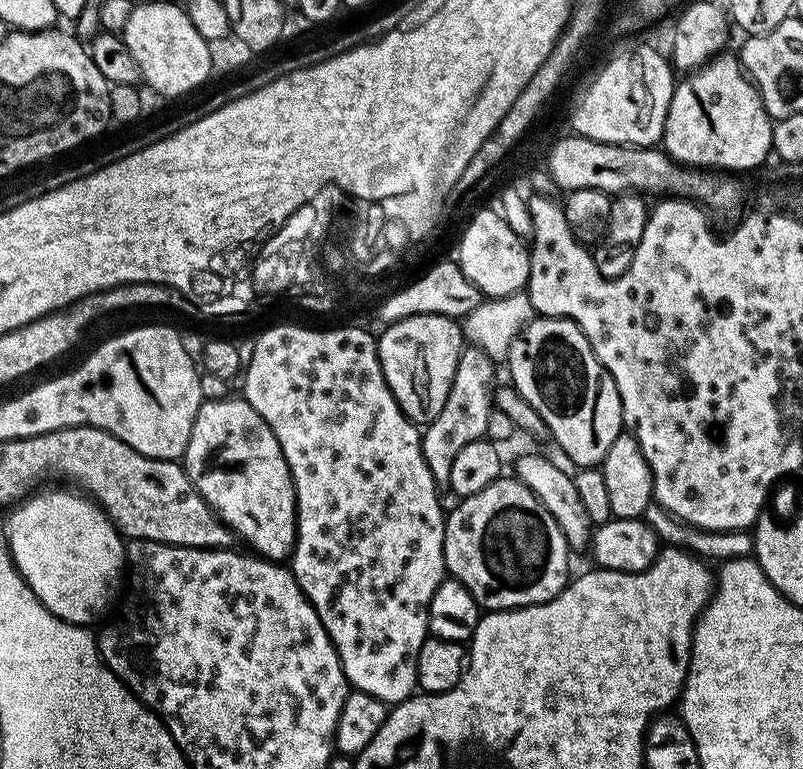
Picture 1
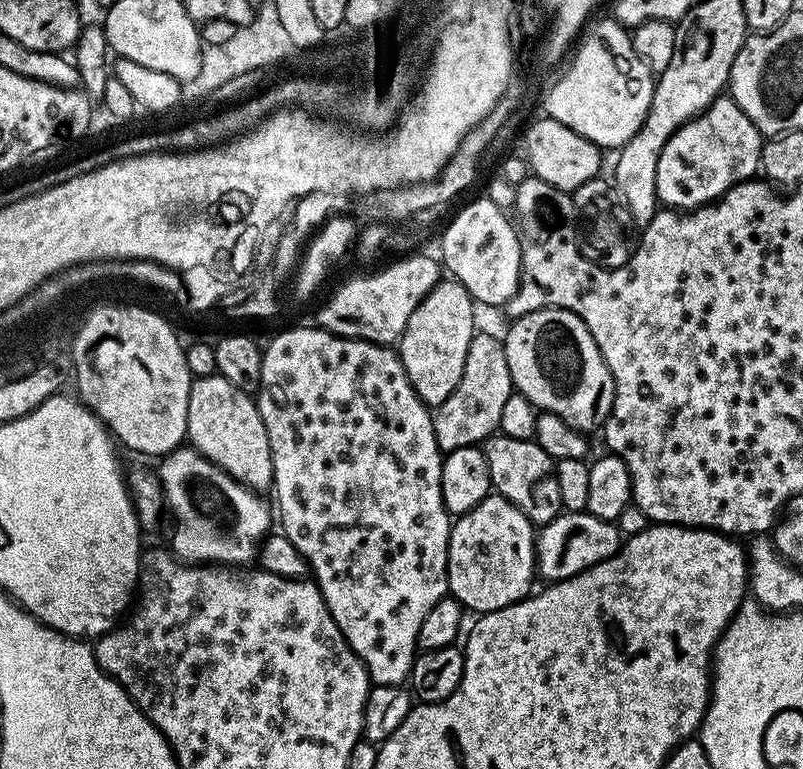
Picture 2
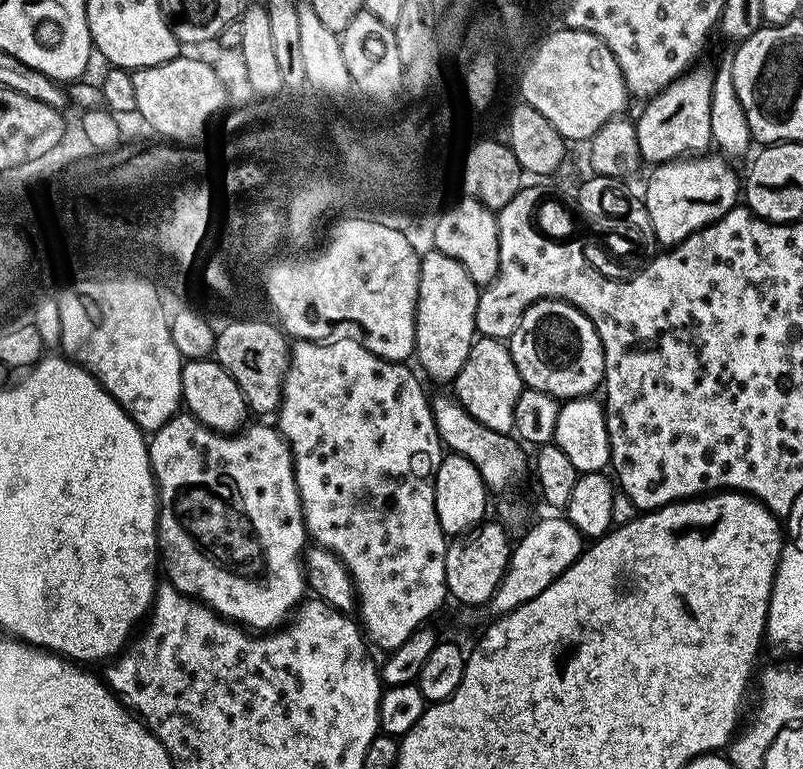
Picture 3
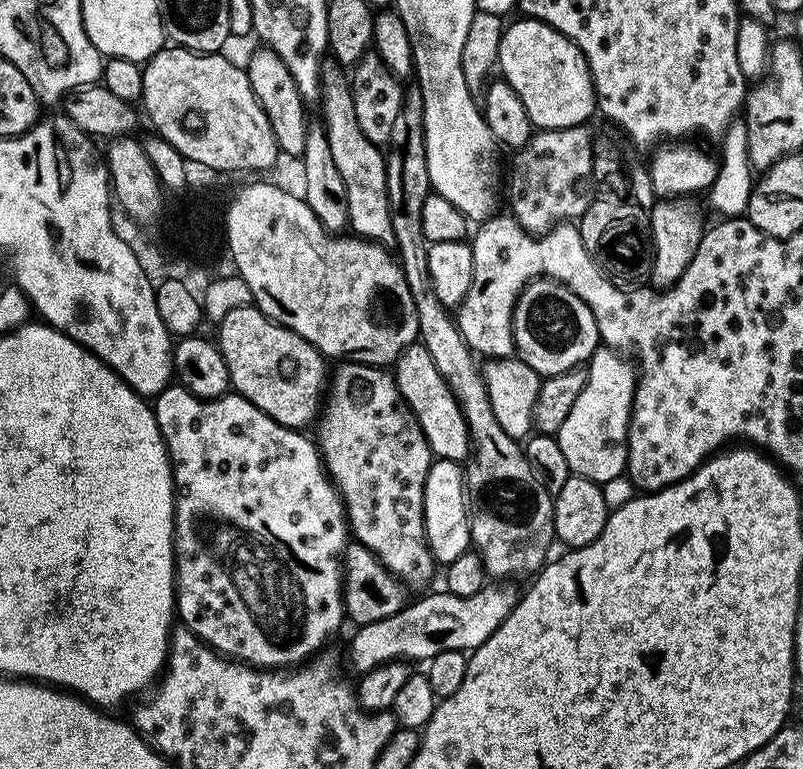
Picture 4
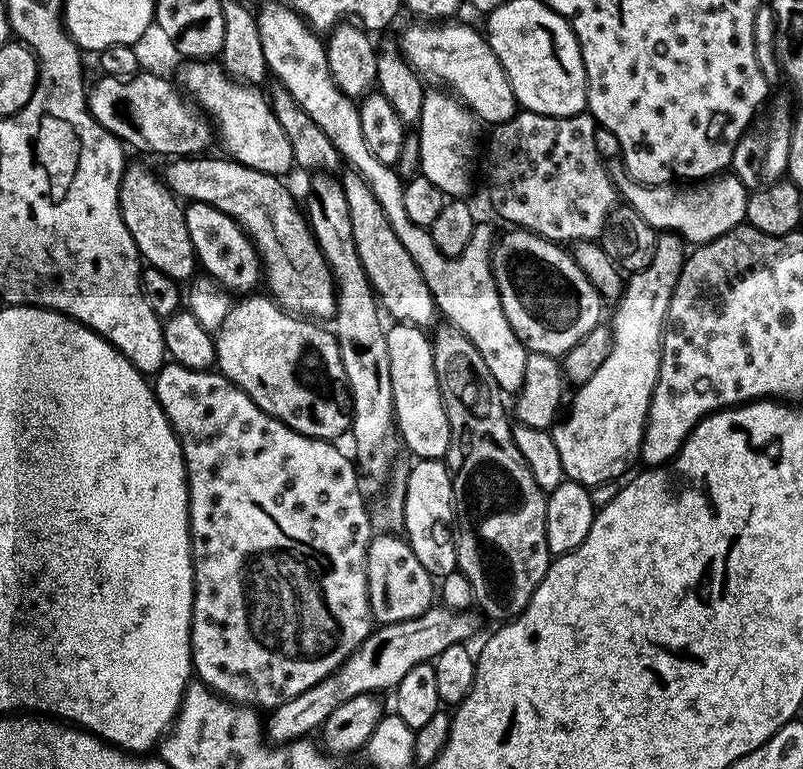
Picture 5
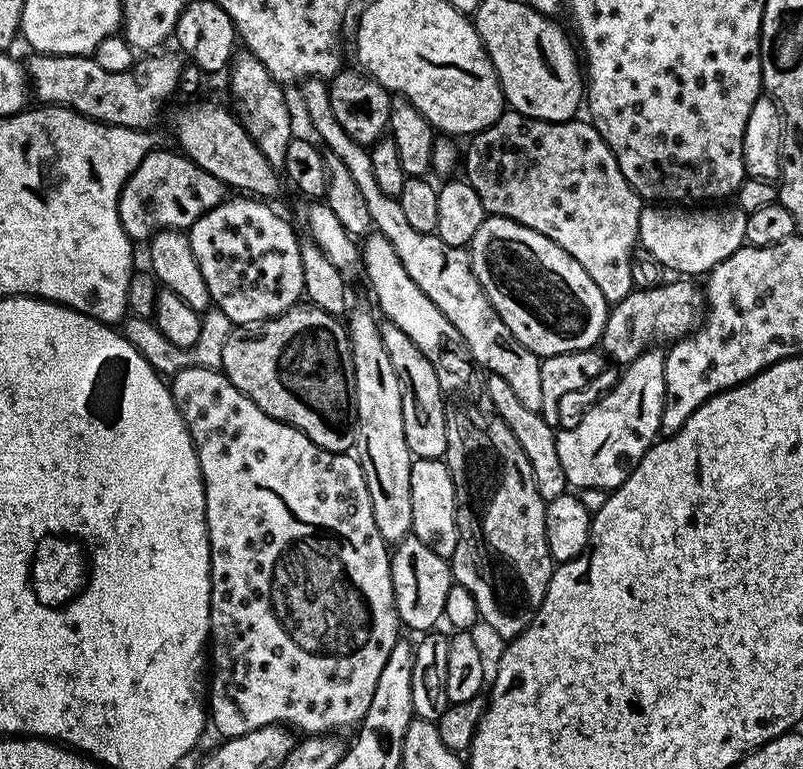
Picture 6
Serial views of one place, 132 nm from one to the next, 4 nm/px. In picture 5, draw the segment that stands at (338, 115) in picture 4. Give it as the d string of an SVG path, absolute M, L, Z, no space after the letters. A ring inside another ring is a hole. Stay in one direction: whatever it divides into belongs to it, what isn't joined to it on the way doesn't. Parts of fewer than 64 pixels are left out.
M348 170L345 173L342 183L346 202L350 206L350 226L354 226L354 246L358 246L358 258L362 258L362 266L381 309L387 315L389 312L393 321L431 329L437 323L438 309L414 258L410 258L410 254L406 254L406 246L398 242L398 234L394 234L382 206L378 206L378 198L374 198L367 182L357 172Z

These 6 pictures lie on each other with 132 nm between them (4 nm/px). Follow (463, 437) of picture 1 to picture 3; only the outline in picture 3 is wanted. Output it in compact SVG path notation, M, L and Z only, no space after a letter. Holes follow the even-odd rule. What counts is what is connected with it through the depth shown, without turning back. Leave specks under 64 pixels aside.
M489 336L473 340L470 354L466 354L466 362L456 375L454 387L454 399L482 426L505 434L513 431L514 406L525 386L505 341L492 340Z

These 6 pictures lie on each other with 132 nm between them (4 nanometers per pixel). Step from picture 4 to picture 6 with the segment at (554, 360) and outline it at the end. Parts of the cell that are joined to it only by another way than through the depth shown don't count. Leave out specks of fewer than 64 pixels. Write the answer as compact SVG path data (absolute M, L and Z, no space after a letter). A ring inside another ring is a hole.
M488 216L482 222L482 226L478 226L478 234L474 234L474 238L472 239L470 245L470 263L474 274L478 278L478 282L482 286L482 290L490 298L493 310L502 318L502 322L506 322L510 334L514 334L514 338L522 346L526 346L533 356L543 358L545 356L566 354L567 352L586 352L595 349L599 345L600 335L604 329L610 305L605 300L602 290L598 290L598 286L594 286L594 278L590 278L590 274L586 274L586 270L582 270L582 266L578 266L578 262L574 258L570 258L570 254L566 254L566 250L562 250L562 246L550 242L550 238L546 238L542 234L538 234L534 230L530 230L526 226L514 222L510 218Z

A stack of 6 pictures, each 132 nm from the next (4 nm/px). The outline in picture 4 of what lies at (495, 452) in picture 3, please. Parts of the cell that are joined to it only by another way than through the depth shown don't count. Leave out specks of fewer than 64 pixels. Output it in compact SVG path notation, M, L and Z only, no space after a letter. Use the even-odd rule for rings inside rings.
M417 342L396 360L394 375L402 398L408 404L408 409L420 424L422 434L430 446L433 457L442 460L464 462L470 456L470 441L468 438L468 423L450 390L450 386L438 374L438 366L430 358L430 350Z

